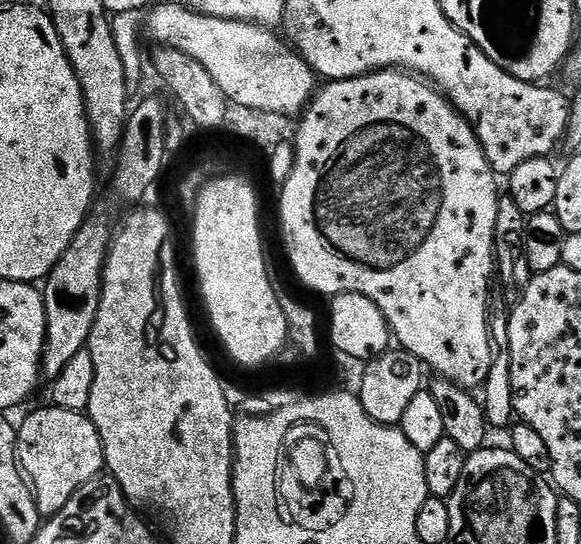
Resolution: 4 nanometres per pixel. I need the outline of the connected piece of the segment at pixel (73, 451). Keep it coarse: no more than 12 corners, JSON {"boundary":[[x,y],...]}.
{"boundary":[[48,407],[17,428],[43,518],[105,468],[89,415]]}

